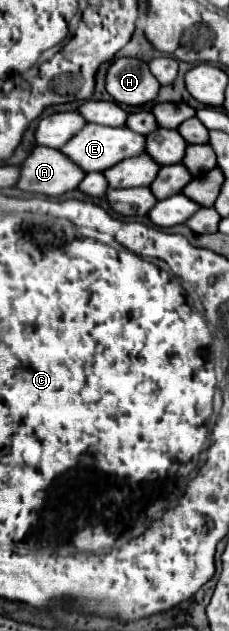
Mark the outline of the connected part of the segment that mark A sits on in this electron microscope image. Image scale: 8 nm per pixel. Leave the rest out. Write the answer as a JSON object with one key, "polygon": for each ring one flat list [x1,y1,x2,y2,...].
{"polygon":[[36,146,20,164,16,188,56,198,74,190,82,178,84,172,78,172,78,168,74,168,74,164,70,164,60,150]]}

